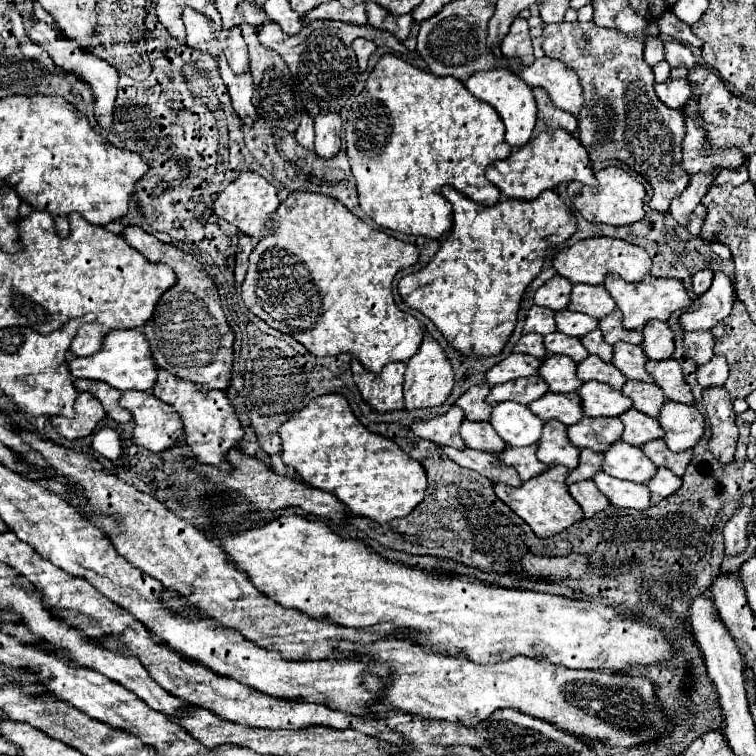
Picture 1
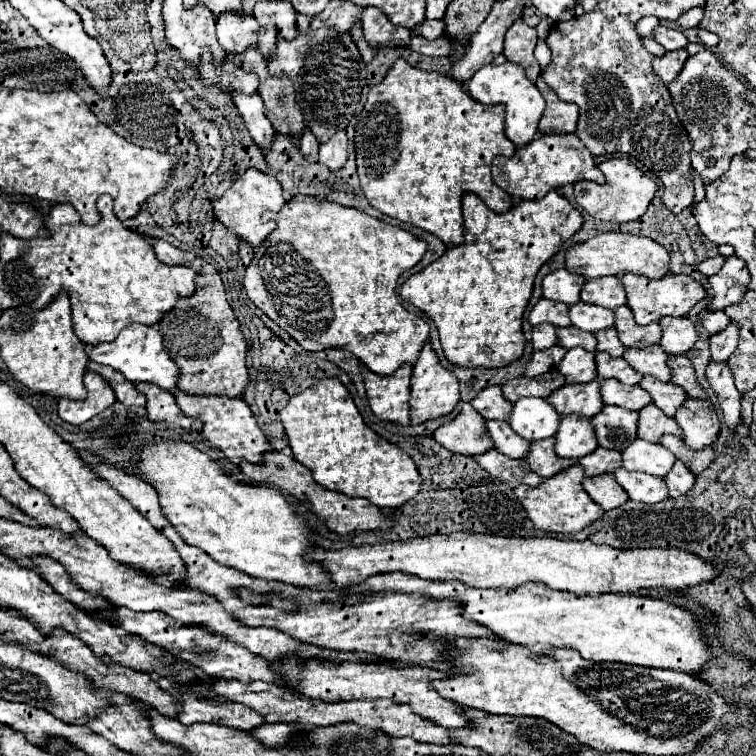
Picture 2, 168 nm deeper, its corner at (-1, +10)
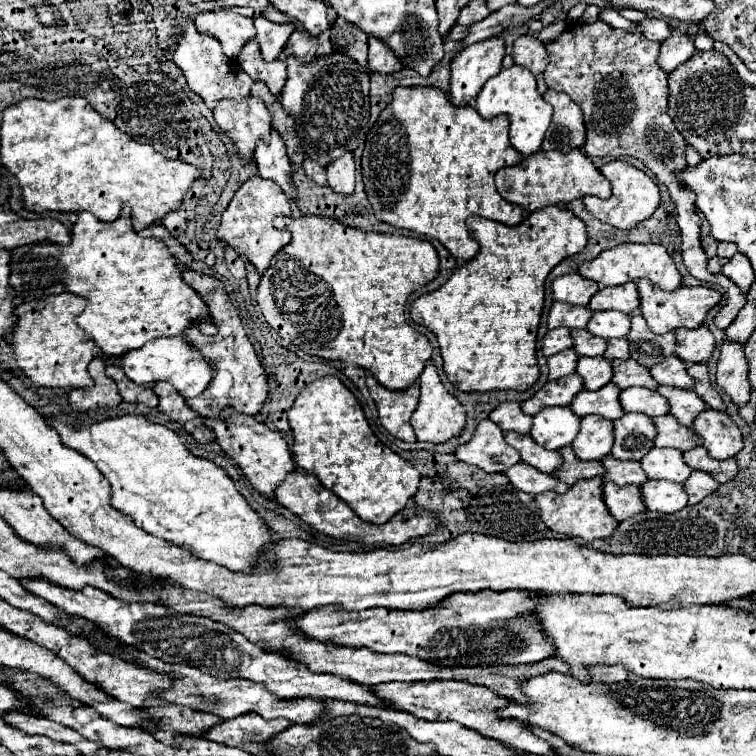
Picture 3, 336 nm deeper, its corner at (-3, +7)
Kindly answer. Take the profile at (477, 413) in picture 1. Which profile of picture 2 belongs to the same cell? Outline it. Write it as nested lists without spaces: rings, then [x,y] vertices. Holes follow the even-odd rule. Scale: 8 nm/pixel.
[[[489,387],[483,389],[473,401],[471,405],[485,417],[485,419],[497,419],[497,421],[507,421],[511,411],[513,411],[513,403],[505,401],[501,387]]]

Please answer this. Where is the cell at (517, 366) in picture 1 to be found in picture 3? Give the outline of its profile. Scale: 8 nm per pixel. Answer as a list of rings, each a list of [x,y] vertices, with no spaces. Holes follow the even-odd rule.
[[[573,348],[569,350],[563,350],[551,358],[547,358],[547,368],[549,368],[549,374],[547,378],[549,380],[557,380],[557,378],[563,378],[567,374],[573,374],[575,372],[575,364],[577,364],[577,352]]]

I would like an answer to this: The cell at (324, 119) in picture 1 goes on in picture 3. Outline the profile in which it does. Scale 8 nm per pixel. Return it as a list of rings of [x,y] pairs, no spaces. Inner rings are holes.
[[[345,152],[335,164],[327,166],[327,184],[341,194],[351,194],[355,190],[355,164],[353,152]]]

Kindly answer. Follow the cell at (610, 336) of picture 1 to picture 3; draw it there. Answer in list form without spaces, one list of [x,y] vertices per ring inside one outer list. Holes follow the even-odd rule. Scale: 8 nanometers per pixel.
[[[631,316],[631,332],[627,334],[631,358],[641,366],[651,366],[673,354],[675,334],[653,334],[643,316]]]

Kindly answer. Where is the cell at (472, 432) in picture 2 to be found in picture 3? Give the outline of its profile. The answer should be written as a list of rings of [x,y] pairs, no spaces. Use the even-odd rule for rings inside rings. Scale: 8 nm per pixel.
[[[481,420],[467,444],[459,444],[455,448],[455,458],[473,464],[485,472],[503,472],[515,462],[519,462],[519,454],[503,440],[501,428],[491,420]]]

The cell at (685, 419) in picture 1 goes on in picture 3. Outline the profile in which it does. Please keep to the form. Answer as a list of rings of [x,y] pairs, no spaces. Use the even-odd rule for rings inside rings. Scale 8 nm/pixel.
[[[707,408],[695,418],[691,428],[697,432],[697,436],[703,440],[703,448],[707,448],[709,456],[715,460],[731,458],[743,448],[741,432],[727,412]]]

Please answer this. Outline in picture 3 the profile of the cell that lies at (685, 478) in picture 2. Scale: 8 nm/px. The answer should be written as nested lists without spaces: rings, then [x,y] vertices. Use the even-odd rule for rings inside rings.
[[[693,470],[691,476],[683,482],[683,488],[685,488],[687,496],[689,496],[689,504],[693,506],[693,504],[701,502],[707,494],[715,492],[719,488],[719,482],[715,482],[707,472]]]

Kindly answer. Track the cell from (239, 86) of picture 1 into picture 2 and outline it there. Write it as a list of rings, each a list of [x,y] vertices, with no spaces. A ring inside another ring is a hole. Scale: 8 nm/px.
[[[233,93],[233,101],[239,109],[239,113],[243,115],[243,121],[255,141],[255,145],[265,151],[271,147],[273,137],[275,137],[275,129],[271,127],[269,119],[265,117],[265,109],[263,109],[263,99],[255,93],[255,95],[241,95],[241,93]]]

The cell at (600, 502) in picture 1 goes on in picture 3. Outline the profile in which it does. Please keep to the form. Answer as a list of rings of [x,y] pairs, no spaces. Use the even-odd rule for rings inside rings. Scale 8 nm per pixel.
[[[607,482],[603,486],[603,500],[617,522],[631,518],[645,510],[645,504],[639,494],[639,486],[615,486]]]

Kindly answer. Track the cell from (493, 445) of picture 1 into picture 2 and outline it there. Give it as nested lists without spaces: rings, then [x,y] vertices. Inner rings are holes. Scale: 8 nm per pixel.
[[[487,421],[487,429],[493,437],[495,449],[513,457],[513,459],[525,459],[531,443],[525,441],[523,437],[517,437],[517,433],[513,433],[513,429],[507,425],[507,421]]]

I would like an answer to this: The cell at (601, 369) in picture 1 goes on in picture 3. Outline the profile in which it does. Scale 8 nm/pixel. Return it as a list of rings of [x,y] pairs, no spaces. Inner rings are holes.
[[[633,358],[629,360],[613,360],[613,378],[611,382],[615,382],[617,388],[625,390],[631,386],[645,386],[649,390],[655,390],[659,384],[653,380],[653,376],[649,374],[649,370],[641,364],[637,364]]]

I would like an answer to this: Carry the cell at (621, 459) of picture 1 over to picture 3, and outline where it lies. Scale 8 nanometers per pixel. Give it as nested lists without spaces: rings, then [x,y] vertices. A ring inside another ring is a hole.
[[[651,448],[651,452],[643,456],[639,464],[649,478],[659,480],[683,482],[691,474],[691,468],[685,464],[681,452],[675,448]]]

